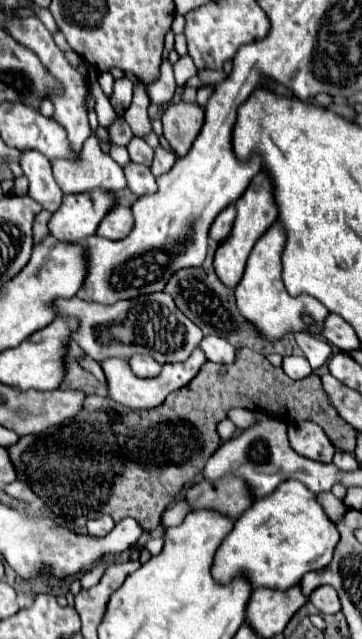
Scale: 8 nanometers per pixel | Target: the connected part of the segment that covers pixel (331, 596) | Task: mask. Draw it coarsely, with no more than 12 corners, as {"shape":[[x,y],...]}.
{"shape":[[320,586],[310,594],[310,602],[322,614],[340,610],[338,592]]}

